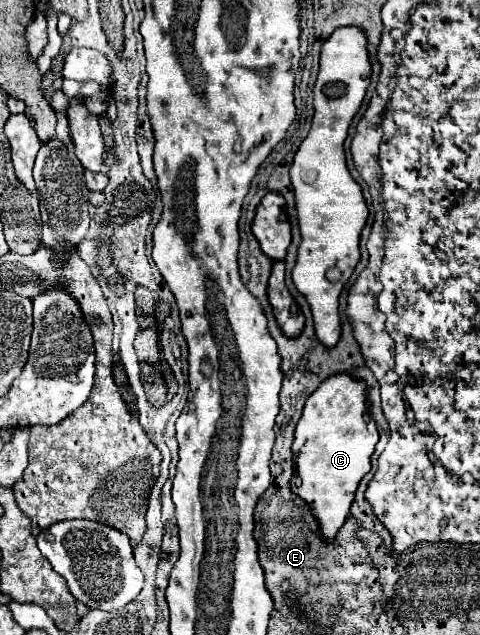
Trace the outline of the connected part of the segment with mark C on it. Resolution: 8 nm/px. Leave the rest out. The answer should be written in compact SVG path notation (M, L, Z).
M335 374L333 378L327 378L305 402L303 416L295 428L295 442L293 442L293 466L295 466L295 484L293 492L303 498L309 508L313 510L313 516L319 522L321 536L325 542L333 542L337 530L343 526L343 522L349 516L349 508L355 498L355 490L359 480L371 470L371 454L375 450L375 444L379 440L375 422L371 418L367 392L361 382L349 378L347 374Z

